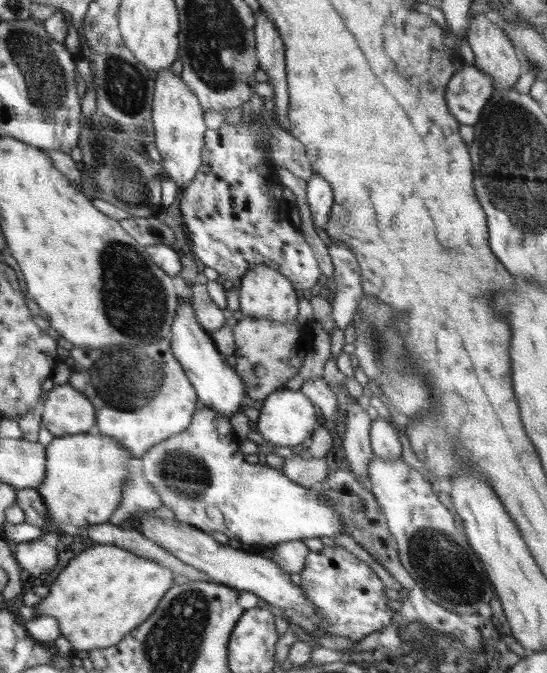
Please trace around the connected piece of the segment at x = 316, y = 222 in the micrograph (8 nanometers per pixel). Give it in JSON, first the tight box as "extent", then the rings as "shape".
{"extent":[307,173,333,228],"shape":[[[313,173],[307,180],[307,203],[311,212],[311,222],[315,227],[325,228],[333,205],[333,190],[322,176]]]}

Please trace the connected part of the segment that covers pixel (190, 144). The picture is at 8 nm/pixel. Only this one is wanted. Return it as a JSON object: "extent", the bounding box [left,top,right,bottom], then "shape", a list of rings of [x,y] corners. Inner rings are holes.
{"extent":[151,69,207,188],"shape":[[[171,69],[157,73],[151,114],[154,146],[161,154],[164,170],[168,172],[167,180],[174,181],[178,188],[188,186],[202,164],[201,154],[207,129],[203,117],[205,111],[182,77],[173,74]]]}

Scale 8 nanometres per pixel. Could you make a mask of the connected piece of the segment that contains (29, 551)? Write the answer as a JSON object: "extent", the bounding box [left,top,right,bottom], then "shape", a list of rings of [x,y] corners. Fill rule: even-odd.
{"extent":[12,538,58,576],"shape":[[[41,538],[15,545],[12,554],[25,575],[40,576],[50,572],[58,562],[58,550],[50,547]]]}

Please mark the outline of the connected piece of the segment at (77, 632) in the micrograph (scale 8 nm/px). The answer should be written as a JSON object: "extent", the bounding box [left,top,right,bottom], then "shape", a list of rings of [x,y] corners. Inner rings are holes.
{"extent":[33,545,174,651],"shape":[[[91,545],[62,570],[59,577],[49,586],[49,594],[41,598],[33,608],[41,616],[56,618],[61,636],[64,636],[76,650],[90,651],[95,648],[108,648],[120,642],[123,636],[142,624],[154,612],[160,599],[174,584],[174,576],[174,572],[160,563],[142,558],[119,546]]]}

